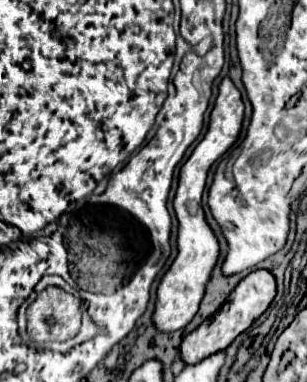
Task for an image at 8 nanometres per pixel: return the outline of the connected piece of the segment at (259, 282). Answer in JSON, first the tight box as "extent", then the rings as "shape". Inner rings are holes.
{"extent":[180,270,276,364],"shape":[[[254,270],[250,272],[226,298],[222,308],[216,312],[214,322],[204,322],[196,330],[188,332],[180,342],[180,358],[184,364],[198,364],[200,360],[224,350],[238,334],[242,334],[250,324],[270,306],[272,298],[276,296],[276,282],[268,270]]]}

